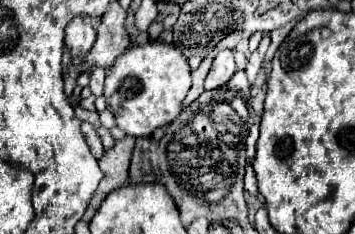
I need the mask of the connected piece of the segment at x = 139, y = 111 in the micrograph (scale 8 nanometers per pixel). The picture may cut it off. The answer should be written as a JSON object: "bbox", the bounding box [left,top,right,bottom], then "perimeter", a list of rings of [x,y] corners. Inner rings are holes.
{"bbox":[105,40,191,138],"perimeter":[[[151,40],[145,46],[129,48],[115,60],[107,72],[105,100],[121,130],[135,138],[147,138],[179,116],[189,88],[191,68],[185,56],[173,44]]]}

